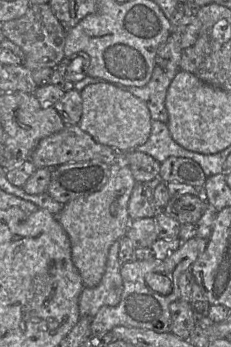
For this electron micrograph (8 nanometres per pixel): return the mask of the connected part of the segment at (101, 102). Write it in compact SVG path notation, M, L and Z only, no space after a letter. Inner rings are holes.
M107 81L89 84L81 91L82 115L78 126L97 142L119 152L130 152L144 144L151 132L152 119L147 105L125 88Z

